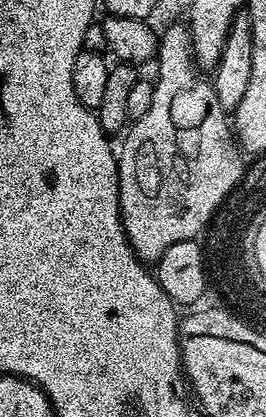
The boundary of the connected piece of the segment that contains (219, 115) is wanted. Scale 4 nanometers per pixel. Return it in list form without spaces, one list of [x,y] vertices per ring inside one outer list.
[[[172,23],[161,33],[156,53],[159,80],[154,84],[152,106],[148,106],[148,114],[129,125],[122,152],[120,148],[116,156],[122,228],[126,232],[126,241],[143,262],[156,262],[168,246],[181,240],[195,239],[199,235],[197,232],[213,221],[215,213],[238,188],[244,175],[243,153],[236,143],[228,113],[220,106],[213,83],[198,77],[196,57],[191,51],[190,30],[185,23],[180,23]]]

